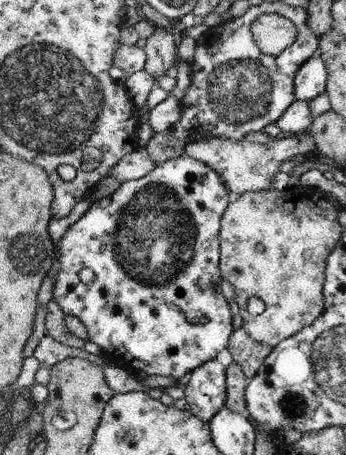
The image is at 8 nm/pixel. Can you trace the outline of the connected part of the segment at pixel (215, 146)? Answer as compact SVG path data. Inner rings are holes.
M299 133L298 135L281 135L276 140L267 144L257 144L246 141L244 138L238 141L223 136L209 137L186 143L184 155L202 160L211 168L216 169L223 177L224 183L228 186L228 192L232 199L237 199L247 191L266 191L273 189L271 181L280 172L279 166L293 156L299 157L305 152L315 150L316 140L310 133Z

